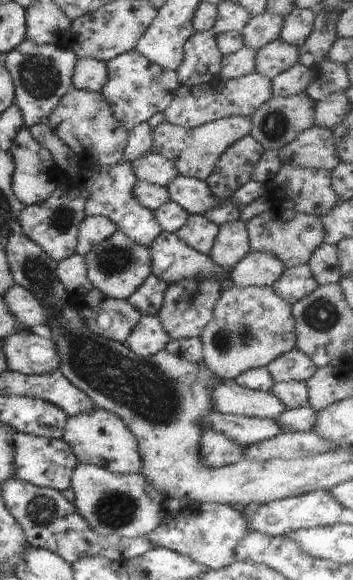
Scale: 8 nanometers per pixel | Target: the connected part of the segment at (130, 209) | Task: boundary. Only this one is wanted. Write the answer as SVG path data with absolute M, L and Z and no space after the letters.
M121 158L115 166L108 166L106 169L99 169L99 175L95 178L93 170L85 170L83 167L81 173L81 182L85 186L85 191L81 192L83 200L85 200L85 214L101 215L110 218L111 222L117 225L119 231L126 234L135 244L145 246L149 249L151 243L159 234L161 234L161 226L155 218L152 210L147 210L145 206L135 202L133 196L133 186L138 178L132 169L132 164Z

